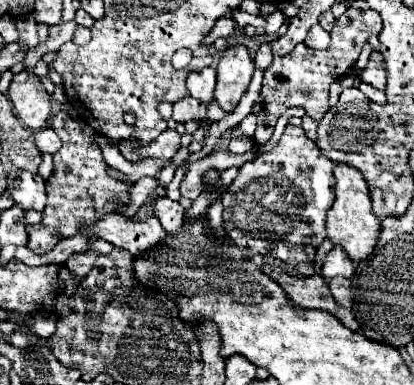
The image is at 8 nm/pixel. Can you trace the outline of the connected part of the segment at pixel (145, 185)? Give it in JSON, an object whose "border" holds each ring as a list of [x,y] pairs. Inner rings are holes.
{"border":[[[141,179],[139,183],[135,183],[133,185],[133,193],[131,193],[131,201],[129,201],[127,209],[123,211],[123,215],[125,217],[133,217],[137,213],[137,209],[145,203],[145,199],[155,195],[161,189],[165,189],[165,187],[157,179]]]}

